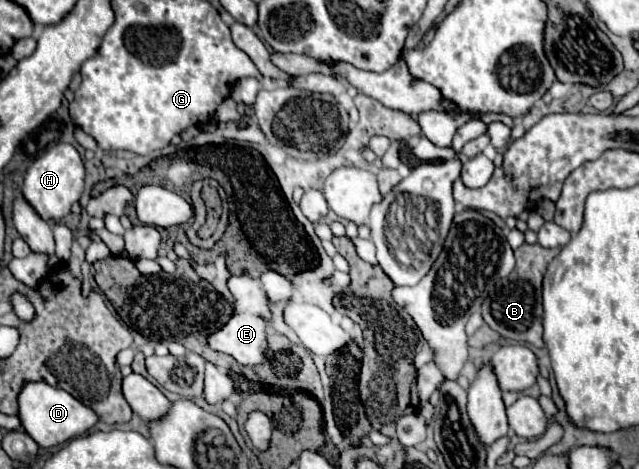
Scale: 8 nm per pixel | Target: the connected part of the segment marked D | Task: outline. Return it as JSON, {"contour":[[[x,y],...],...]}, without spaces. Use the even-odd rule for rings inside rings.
{"contour":[[[31,380],[25,382],[21,386],[17,402],[19,402],[19,414],[17,416],[21,420],[23,430],[41,448],[53,448],[53,446],[59,446],[59,444],[71,440],[71,438],[77,438],[99,422],[99,418],[93,410],[83,406],[79,400],[75,400],[63,388],[55,388],[47,382],[31,382]]]}

